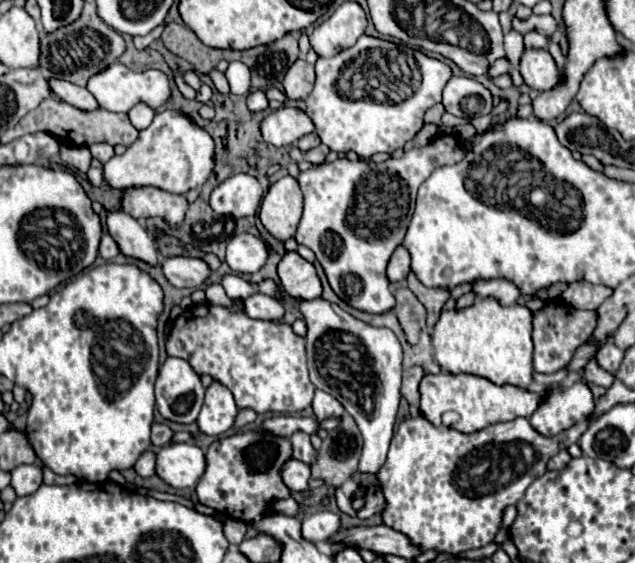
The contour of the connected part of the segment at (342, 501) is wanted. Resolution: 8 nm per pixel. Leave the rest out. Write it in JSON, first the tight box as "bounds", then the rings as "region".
{"bounds":[334,488,357,517],"region":[[[340,488],[336,490],[335,494],[334,497],[339,509],[349,516],[355,517],[357,512],[352,508],[349,498],[346,497]]]}

